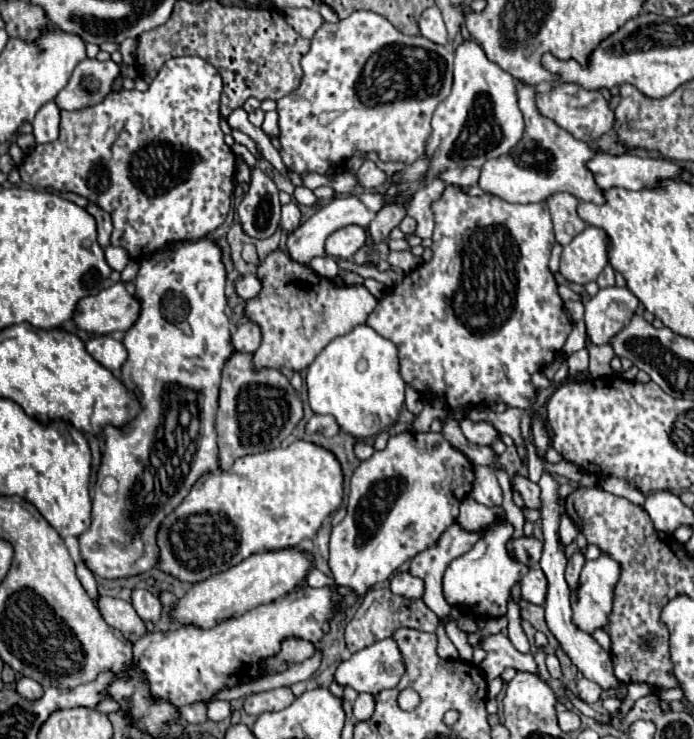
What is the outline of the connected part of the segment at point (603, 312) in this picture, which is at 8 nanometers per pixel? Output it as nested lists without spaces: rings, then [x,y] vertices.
[[[603,288],[585,302],[587,336],[593,344],[607,344],[617,332],[629,326],[639,300],[627,288]]]

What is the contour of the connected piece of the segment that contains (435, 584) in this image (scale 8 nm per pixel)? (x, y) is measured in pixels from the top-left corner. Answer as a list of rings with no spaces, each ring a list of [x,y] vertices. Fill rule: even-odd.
[[[453,522],[441,536],[439,536],[439,540],[433,544],[433,546],[429,546],[429,548],[425,548],[423,552],[419,552],[417,556],[413,556],[411,558],[411,568],[409,568],[409,572],[413,574],[413,576],[419,576],[423,582],[425,582],[425,594],[423,594],[423,602],[441,618],[441,622],[443,622],[443,626],[445,626],[445,632],[447,632],[447,636],[451,638],[451,642],[455,644],[455,648],[459,650],[459,658],[461,660],[467,660],[467,662],[471,662],[471,654],[473,654],[473,648],[467,644],[467,634],[465,632],[461,632],[459,628],[457,628],[457,620],[451,616],[451,606],[445,602],[445,598],[443,598],[443,590],[441,590],[441,578],[443,578],[443,572],[445,572],[445,568],[447,568],[447,564],[451,562],[451,560],[455,560],[457,556],[461,556],[461,554],[465,554],[465,552],[469,552],[473,546],[475,546],[475,542],[477,540],[481,540],[483,538],[483,532],[471,532],[471,530],[465,530],[459,522]]]

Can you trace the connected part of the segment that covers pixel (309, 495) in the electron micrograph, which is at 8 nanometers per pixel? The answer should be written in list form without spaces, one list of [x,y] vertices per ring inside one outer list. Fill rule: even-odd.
[[[297,440],[289,448],[275,448],[259,454],[247,454],[235,460],[231,472],[213,470],[203,474],[187,498],[161,522],[157,530],[159,562],[157,568],[181,582],[201,582],[219,574],[255,552],[273,552],[295,548],[301,540],[313,538],[321,522],[339,508],[343,500],[343,474],[335,456],[311,442]]]

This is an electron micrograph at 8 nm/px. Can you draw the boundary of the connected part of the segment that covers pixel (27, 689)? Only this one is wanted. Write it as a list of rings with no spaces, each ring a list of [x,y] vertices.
[[[21,678],[21,680],[17,680],[17,688],[15,688],[21,696],[25,696],[25,698],[29,698],[29,700],[37,700],[37,698],[41,698],[41,694],[43,694],[43,686],[39,684],[39,682],[35,682],[35,680],[31,680],[31,678]]]

